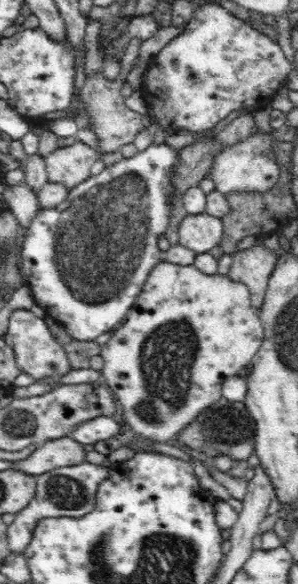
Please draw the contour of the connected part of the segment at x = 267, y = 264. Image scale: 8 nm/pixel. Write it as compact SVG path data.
M259 243L237 251L232 256L232 264L227 275L233 281L246 285L250 292L250 302L254 308L260 308L264 302L268 279L277 261L277 254L268 246L259 246Z

